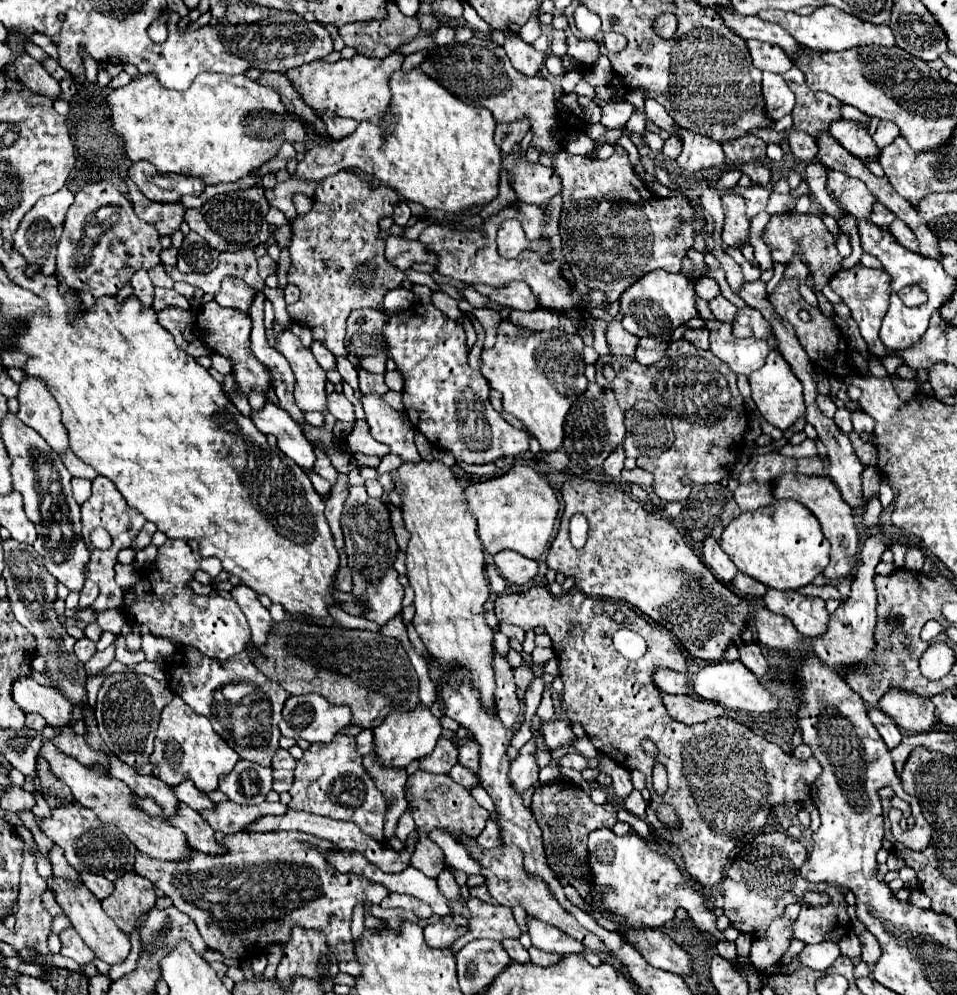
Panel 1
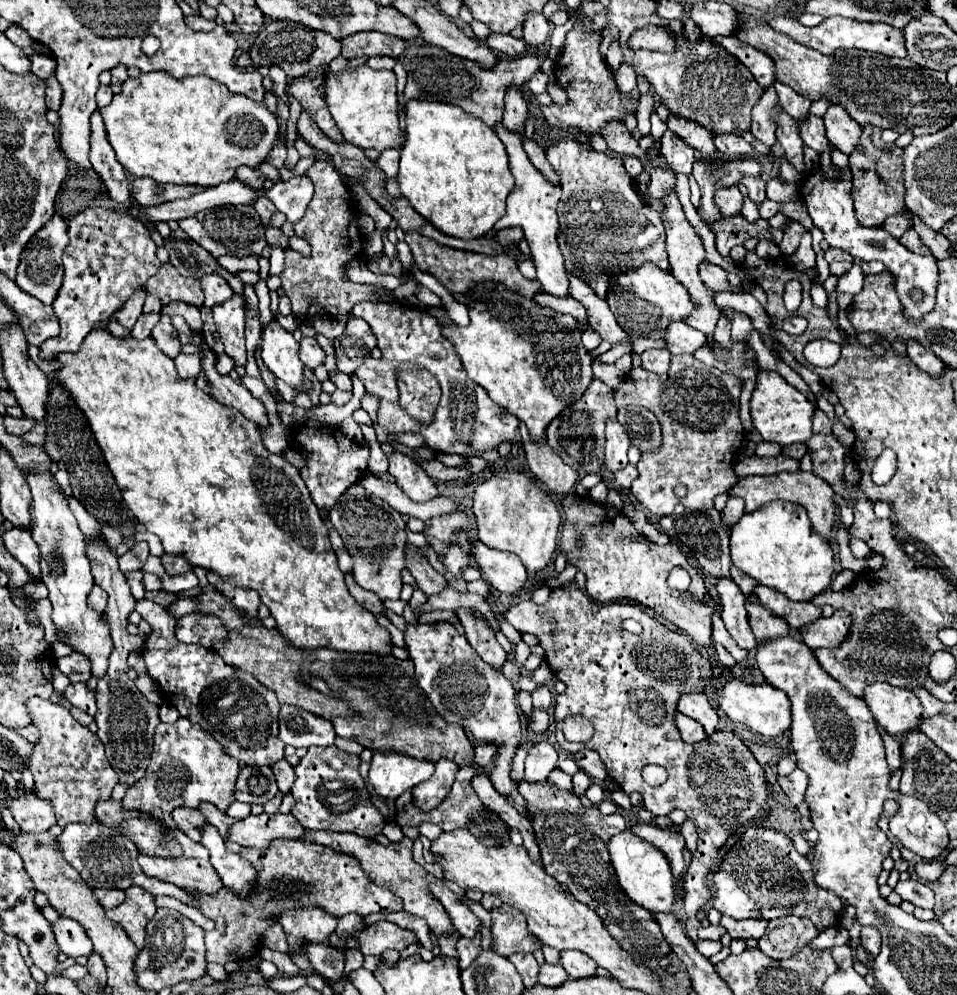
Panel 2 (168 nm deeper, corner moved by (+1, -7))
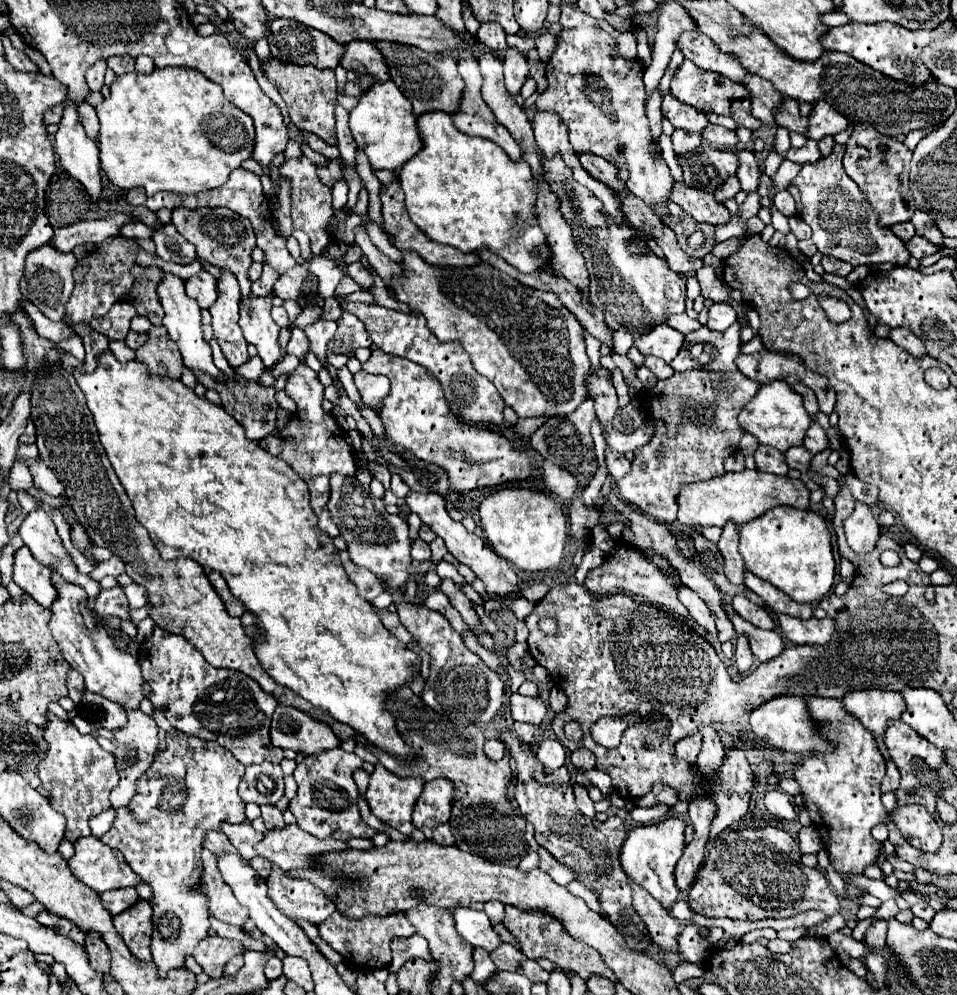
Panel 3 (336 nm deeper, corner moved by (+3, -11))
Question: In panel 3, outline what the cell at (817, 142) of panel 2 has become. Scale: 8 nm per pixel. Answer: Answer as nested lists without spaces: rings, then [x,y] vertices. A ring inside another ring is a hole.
[[[783,96],[781,112],[777,112],[777,124],[779,124],[779,126],[785,126],[787,130],[805,132],[805,128],[807,128],[807,118],[799,114],[799,104],[797,104],[793,98]]]

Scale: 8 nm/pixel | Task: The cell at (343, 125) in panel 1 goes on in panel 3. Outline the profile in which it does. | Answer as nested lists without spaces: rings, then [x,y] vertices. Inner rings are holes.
[[[269,56],[263,62],[263,72],[267,80],[277,88],[287,104],[289,118],[299,130],[317,134],[327,144],[337,144],[335,138],[335,102],[337,102],[337,82],[333,70],[319,70],[313,66],[297,66]]]

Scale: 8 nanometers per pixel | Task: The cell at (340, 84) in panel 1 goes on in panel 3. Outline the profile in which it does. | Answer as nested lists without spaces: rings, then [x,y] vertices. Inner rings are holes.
[[[393,80],[375,84],[359,98],[359,104],[349,116],[349,128],[357,142],[357,148],[361,148],[371,160],[373,170],[397,170],[423,148],[413,108],[409,100],[399,92]]]

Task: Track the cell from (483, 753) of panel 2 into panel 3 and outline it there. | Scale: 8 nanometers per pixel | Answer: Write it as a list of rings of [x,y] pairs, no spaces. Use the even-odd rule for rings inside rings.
[[[487,740],[485,742],[485,754],[491,760],[501,760],[505,756],[505,746],[501,740]]]

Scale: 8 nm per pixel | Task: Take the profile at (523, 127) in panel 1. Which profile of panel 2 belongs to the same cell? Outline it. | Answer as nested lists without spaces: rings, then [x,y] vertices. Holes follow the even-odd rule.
[[[511,88],[507,92],[507,100],[505,100],[505,116],[503,116],[503,126],[509,132],[521,132],[527,124],[529,118],[529,108],[527,102],[523,100],[521,92],[517,88]]]

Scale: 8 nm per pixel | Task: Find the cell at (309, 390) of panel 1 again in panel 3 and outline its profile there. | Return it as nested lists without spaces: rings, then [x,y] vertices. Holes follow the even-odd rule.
[[[249,294],[241,300],[239,308],[239,326],[249,344],[257,348],[259,358],[265,366],[273,366],[281,358],[279,350],[279,326],[271,318],[271,296],[253,296]]]

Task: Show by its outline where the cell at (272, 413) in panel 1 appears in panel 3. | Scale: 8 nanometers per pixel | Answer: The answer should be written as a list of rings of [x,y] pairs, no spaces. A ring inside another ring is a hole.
[[[163,272],[161,276],[161,282],[157,286],[157,294],[159,294],[159,302],[165,310],[165,318],[163,318],[163,326],[167,328],[169,332],[169,338],[179,346],[179,352],[183,356],[183,362],[187,368],[199,368],[199,370],[205,370],[207,374],[215,376],[217,380],[223,378],[221,370],[217,370],[217,366],[213,364],[213,358],[211,358],[211,348],[209,344],[203,340],[203,330],[201,330],[201,310],[197,308],[197,302],[191,300],[187,294],[185,294],[185,286],[183,286],[183,280],[175,274],[169,274],[169,272]]]

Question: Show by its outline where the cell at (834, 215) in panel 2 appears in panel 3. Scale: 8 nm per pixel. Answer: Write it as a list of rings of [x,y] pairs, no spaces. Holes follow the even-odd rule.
[[[835,144],[831,154],[817,162],[801,164],[801,172],[789,184],[789,194],[797,202],[797,216],[803,218],[813,230],[813,242],[821,254],[859,266],[861,262],[891,262],[907,264],[909,252],[905,242],[897,238],[891,228],[879,224],[877,212],[865,200],[857,182],[851,180],[843,170],[845,144]]]

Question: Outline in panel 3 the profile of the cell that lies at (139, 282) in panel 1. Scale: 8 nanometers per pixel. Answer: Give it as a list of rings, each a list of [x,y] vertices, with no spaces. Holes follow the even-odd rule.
[[[117,302],[105,316],[89,322],[89,326],[91,326],[91,330],[105,334],[109,340],[125,340],[125,336],[129,332],[129,322],[135,314],[137,312],[131,304]]]

